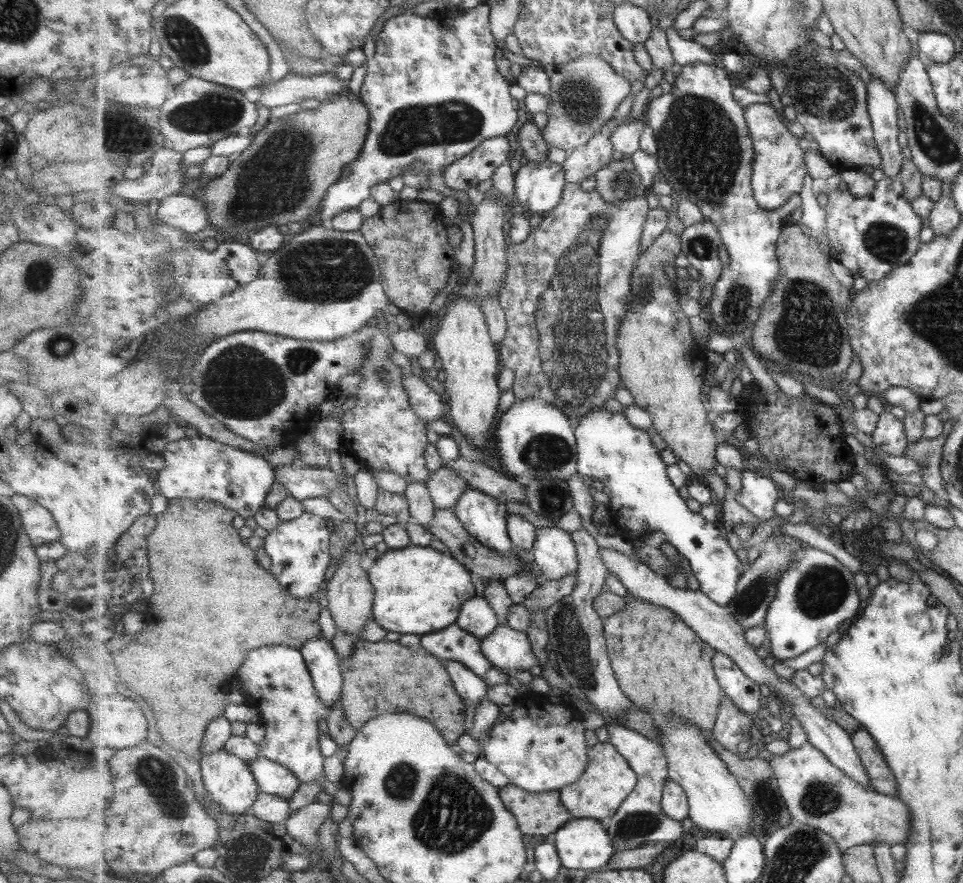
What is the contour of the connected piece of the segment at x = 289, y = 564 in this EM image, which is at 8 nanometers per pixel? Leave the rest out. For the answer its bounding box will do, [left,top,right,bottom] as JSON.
[263,512,331,601]

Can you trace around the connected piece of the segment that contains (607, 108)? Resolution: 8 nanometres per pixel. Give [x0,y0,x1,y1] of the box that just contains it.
[543,55,631,153]

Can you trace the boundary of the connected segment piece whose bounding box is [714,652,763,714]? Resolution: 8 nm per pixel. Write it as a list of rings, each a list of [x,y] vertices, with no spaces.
[[[721,652],[715,654],[714,669],[726,696],[745,712],[759,714],[763,709],[760,684],[751,680],[731,657]]]

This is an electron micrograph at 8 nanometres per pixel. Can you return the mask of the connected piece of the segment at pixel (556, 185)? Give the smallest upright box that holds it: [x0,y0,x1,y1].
[514,158,568,215]

